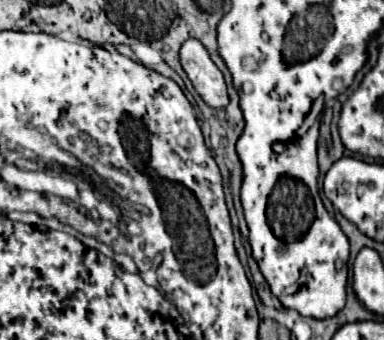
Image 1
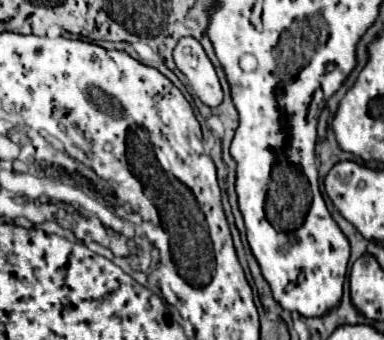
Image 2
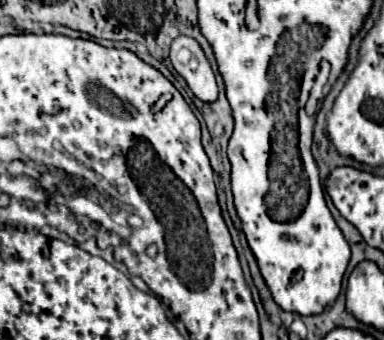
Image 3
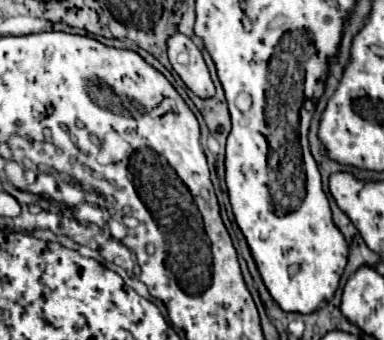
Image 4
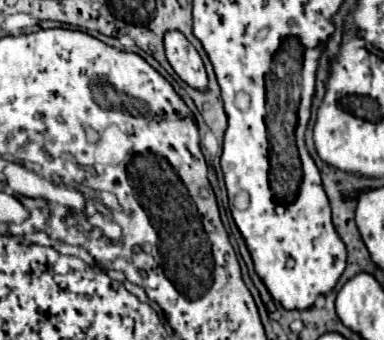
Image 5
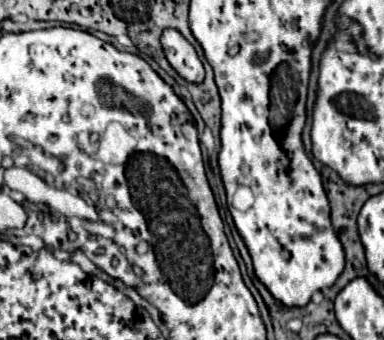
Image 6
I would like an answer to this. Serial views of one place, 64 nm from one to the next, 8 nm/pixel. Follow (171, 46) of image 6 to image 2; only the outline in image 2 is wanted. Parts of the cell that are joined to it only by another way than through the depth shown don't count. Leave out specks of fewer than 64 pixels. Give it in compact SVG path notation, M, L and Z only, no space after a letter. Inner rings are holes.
M180 38L174 52L178 70L188 78L190 88L206 106L218 106L222 102L222 88L212 62L196 38Z

